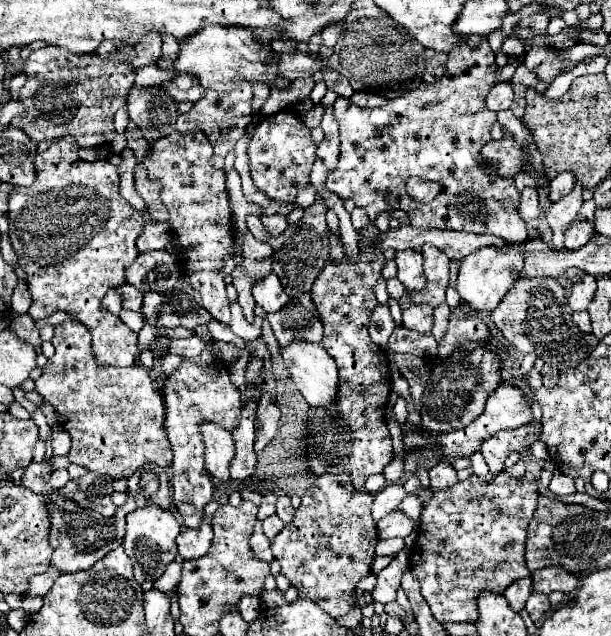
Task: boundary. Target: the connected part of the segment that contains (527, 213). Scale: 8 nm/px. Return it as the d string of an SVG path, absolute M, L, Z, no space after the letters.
M525 188L521 192L521 204L519 204L519 214L521 218L531 224L533 228L539 228L539 214L541 214L541 208L539 208L539 194L535 188Z

